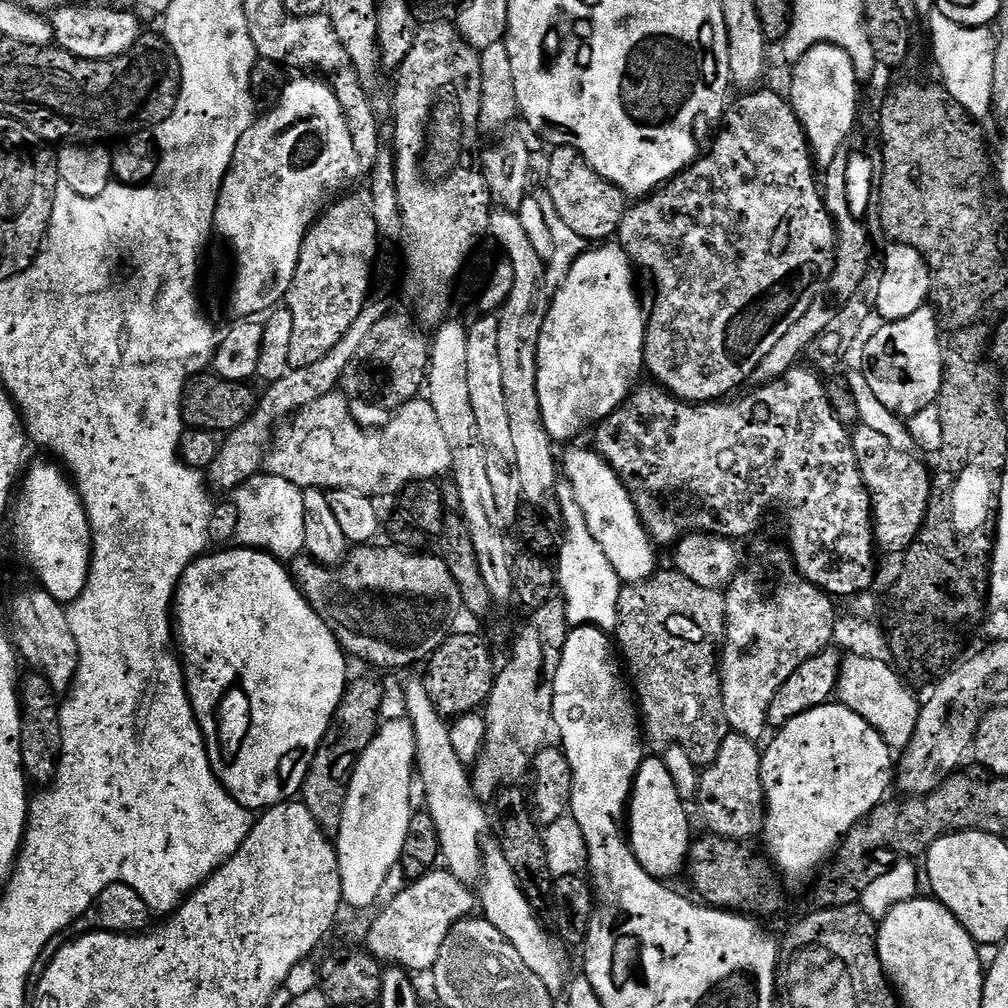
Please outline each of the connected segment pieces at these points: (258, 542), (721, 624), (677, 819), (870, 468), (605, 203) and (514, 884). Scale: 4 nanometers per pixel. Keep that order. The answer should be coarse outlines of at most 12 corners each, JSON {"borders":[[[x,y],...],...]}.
{"borders":[[[275,474],[250,481],[240,532],[277,558],[305,551],[301,488]],[[660,570],[614,640],[647,735],[700,770],[730,734],[724,592]],[[659,755],[640,764],[626,832],[642,870],[685,871],[694,839]],[[860,424],[851,433],[876,547],[903,554],[928,515],[933,473]],[[553,147],[548,196],[571,235],[615,237],[623,190]],[[499,847],[485,851],[483,919],[546,990],[570,983],[569,949],[548,936]]]}

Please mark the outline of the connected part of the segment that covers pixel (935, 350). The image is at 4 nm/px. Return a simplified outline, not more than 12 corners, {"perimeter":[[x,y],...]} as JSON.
{"perimeter":[[935,307],[884,322],[862,371],[901,418],[937,403],[944,381]]}

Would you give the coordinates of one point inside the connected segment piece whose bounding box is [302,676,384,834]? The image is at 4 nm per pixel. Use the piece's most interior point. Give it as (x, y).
(358, 720)

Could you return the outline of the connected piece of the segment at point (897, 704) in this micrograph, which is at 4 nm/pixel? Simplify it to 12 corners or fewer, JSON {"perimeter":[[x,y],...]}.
{"perimeter":[[848,654],[839,703],[893,750],[910,742],[921,701],[891,663]]}

